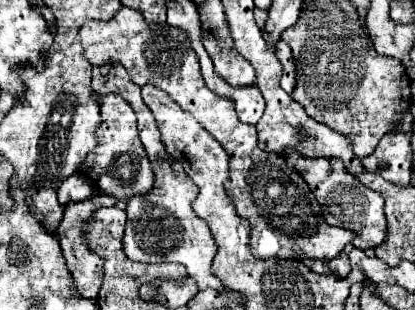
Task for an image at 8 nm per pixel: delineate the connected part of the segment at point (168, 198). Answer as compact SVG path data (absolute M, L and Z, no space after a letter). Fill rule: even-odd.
M101 65L93 69L93 89L99 95L107 93L117 93L121 95L131 109L137 115L137 125L139 125L139 137L143 141L143 147L147 151L147 157L153 165L155 173L155 187L151 193L145 195L135 195L129 199L127 205L127 229L123 237L123 251L131 261L141 261L141 263L161 263L161 261L175 261L183 263L187 267L187 273L191 279L195 279L199 289L217 289L223 291L225 285L213 275L211 263L213 257L217 255L217 245L213 241L213 235L209 233L209 225L193 213L193 203L197 197L197 185L193 179L185 173L183 165L179 161L173 161L169 153L165 151L159 131L155 125L155 119L149 111L149 107L141 99L141 87L135 85L127 71L121 65Z

